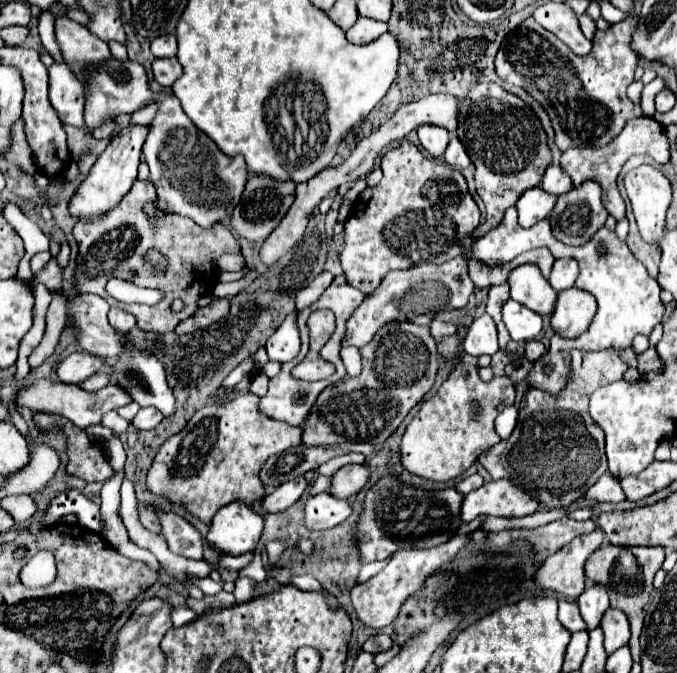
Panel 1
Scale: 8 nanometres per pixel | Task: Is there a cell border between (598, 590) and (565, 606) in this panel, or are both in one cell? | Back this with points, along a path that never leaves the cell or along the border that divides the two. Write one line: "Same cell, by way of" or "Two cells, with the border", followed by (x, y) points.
Two cells, with the border (576, 600), (580, 610), (580, 615), (582, 616), (582, 619), (587, 623), (587, 630)

